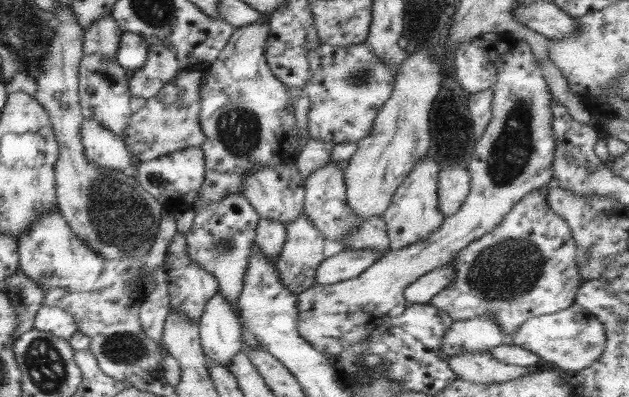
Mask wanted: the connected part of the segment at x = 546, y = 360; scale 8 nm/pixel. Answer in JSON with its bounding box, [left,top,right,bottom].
[511,303,605,373]

